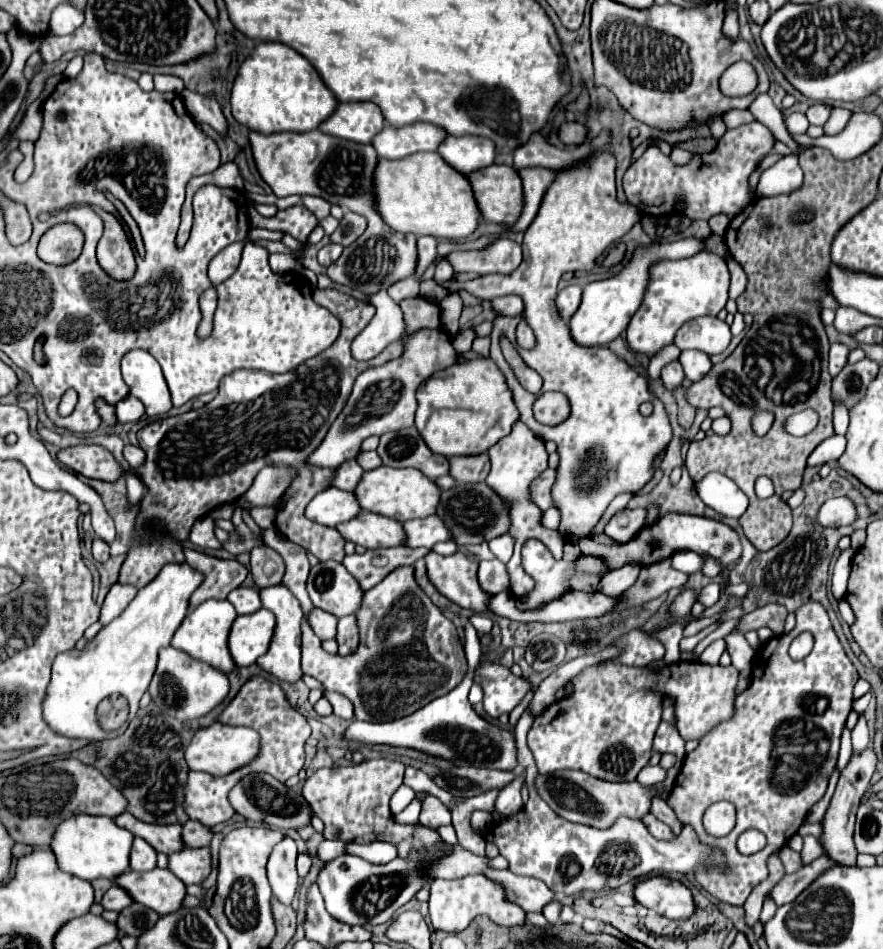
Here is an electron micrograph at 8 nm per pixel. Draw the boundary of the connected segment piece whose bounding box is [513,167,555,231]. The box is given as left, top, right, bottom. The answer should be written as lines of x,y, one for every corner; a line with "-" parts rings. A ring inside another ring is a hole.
527,167
527,169
521,169
519,175
523,179
525,205
523,205
523,213
521,213
519,221
513,225
513,229
515,231
525,231
531,225
531,221
535,219
539,203
545,195
547,187
555,179
555,173
551,169
543,169
543,167

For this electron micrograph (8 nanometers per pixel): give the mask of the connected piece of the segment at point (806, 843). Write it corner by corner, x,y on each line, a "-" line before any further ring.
805,835
805,837
803,837
803,851
801,851
803,863
807,865
809,861
817,859
821,853
823,853
823,851
821,851
821,845
817,843
817,839
811,837
811,835

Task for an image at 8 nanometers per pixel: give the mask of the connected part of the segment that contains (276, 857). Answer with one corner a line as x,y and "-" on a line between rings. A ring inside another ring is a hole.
285,837
277,849
273,849
269,863
267,863
267,877
273,889
273,897
291,907
295,893
299,889
299,875
297,875
297,847
291,837

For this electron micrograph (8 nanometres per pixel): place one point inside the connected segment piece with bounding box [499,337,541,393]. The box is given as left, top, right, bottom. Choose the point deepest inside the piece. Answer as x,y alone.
525,375

